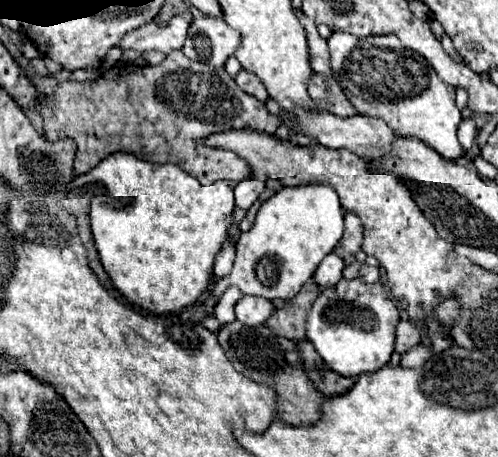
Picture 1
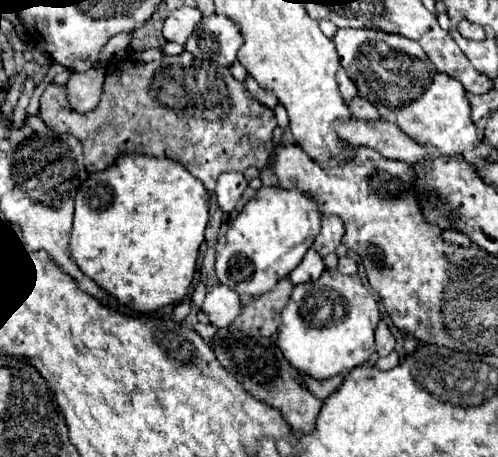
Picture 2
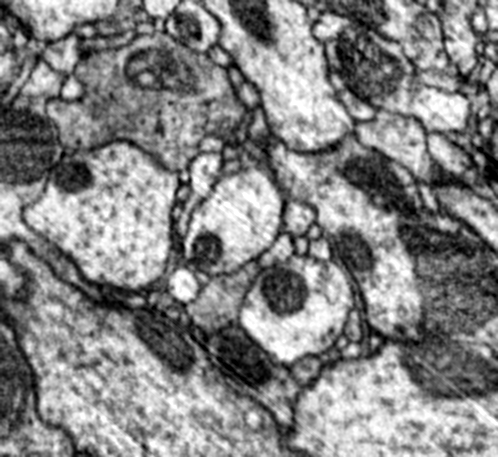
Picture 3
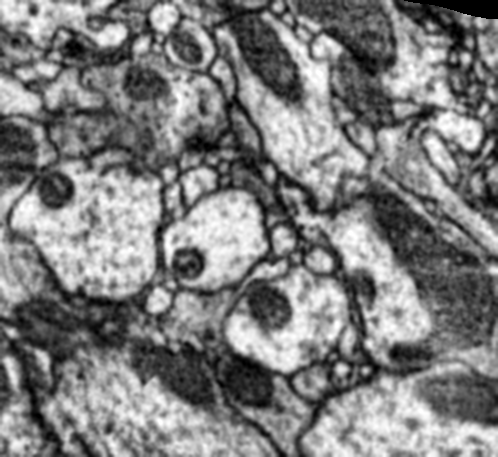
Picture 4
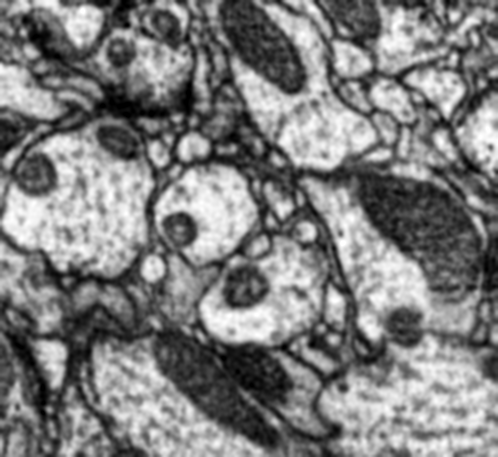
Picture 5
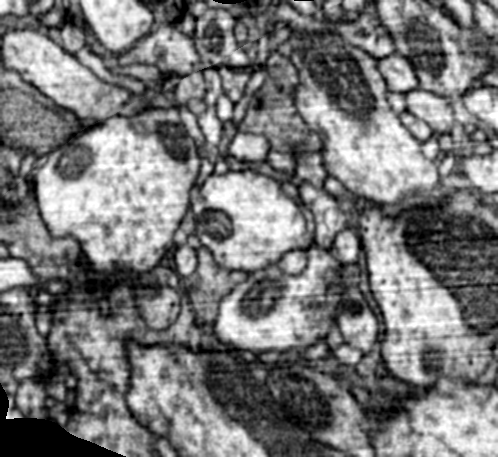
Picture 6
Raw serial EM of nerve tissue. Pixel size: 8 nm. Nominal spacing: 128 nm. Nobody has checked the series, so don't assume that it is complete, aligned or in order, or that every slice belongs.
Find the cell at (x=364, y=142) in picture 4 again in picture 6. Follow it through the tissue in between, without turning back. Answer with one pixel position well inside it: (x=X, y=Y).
(x=418, y=128)

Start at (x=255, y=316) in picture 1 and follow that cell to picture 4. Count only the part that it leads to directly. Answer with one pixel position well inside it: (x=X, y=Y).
(x=158, y=300)

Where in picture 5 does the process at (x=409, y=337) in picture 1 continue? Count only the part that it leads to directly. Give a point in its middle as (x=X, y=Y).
(x=335, y=305)

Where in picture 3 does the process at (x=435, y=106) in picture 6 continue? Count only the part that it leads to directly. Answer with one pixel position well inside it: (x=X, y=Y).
(x=449, y=156)

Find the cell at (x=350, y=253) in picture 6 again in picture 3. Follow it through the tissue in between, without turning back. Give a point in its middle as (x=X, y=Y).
(x=320, y=249)

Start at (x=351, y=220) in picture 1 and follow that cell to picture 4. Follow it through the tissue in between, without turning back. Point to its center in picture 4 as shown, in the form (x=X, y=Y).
(x=285, y=240)

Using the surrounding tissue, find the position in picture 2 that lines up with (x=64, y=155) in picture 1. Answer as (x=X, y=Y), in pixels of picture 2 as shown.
(x=68, y=150)

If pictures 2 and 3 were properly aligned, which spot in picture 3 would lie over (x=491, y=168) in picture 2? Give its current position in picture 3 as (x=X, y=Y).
(x=466, y=154)

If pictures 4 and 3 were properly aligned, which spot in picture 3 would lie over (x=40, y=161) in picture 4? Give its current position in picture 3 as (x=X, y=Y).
(x=49, y=153)

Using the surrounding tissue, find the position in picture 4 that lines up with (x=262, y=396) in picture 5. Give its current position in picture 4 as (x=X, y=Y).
(x=263, y=424)

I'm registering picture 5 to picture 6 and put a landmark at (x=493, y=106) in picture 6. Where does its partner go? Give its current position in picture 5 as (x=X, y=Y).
(x=438, y=79)

